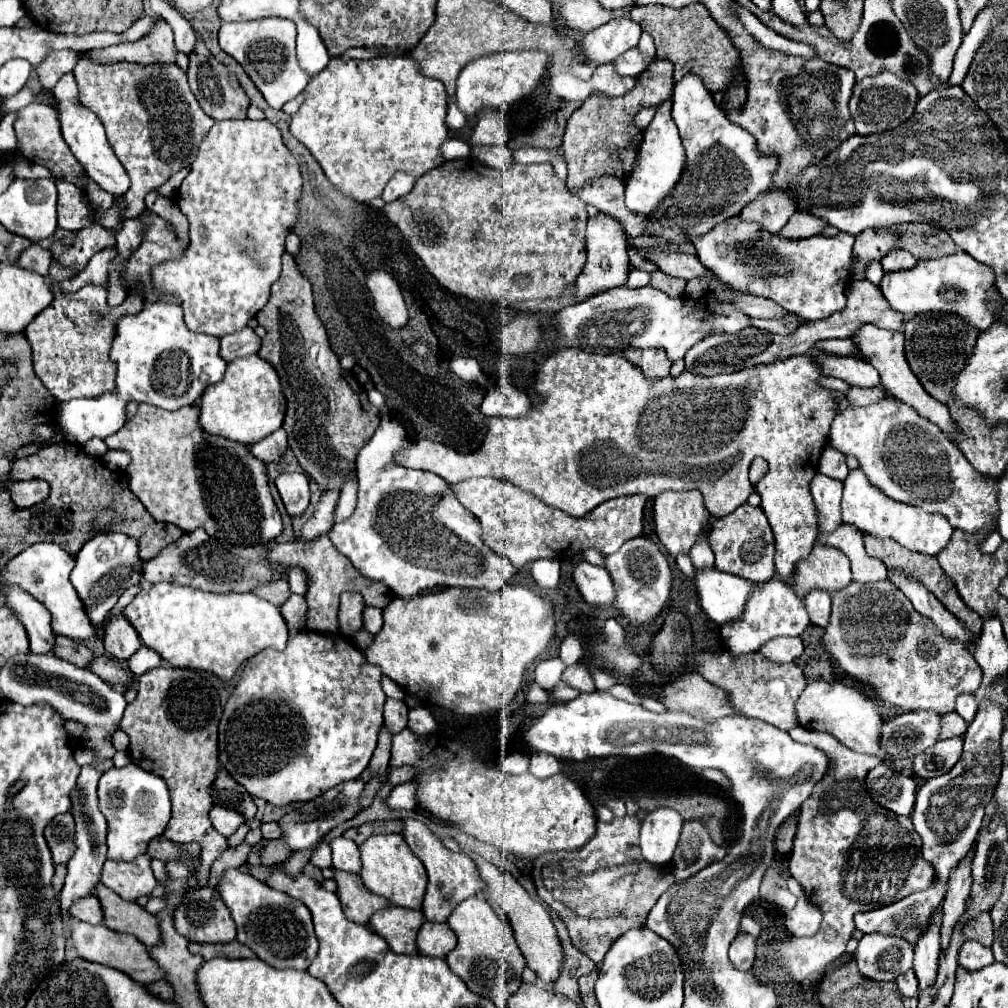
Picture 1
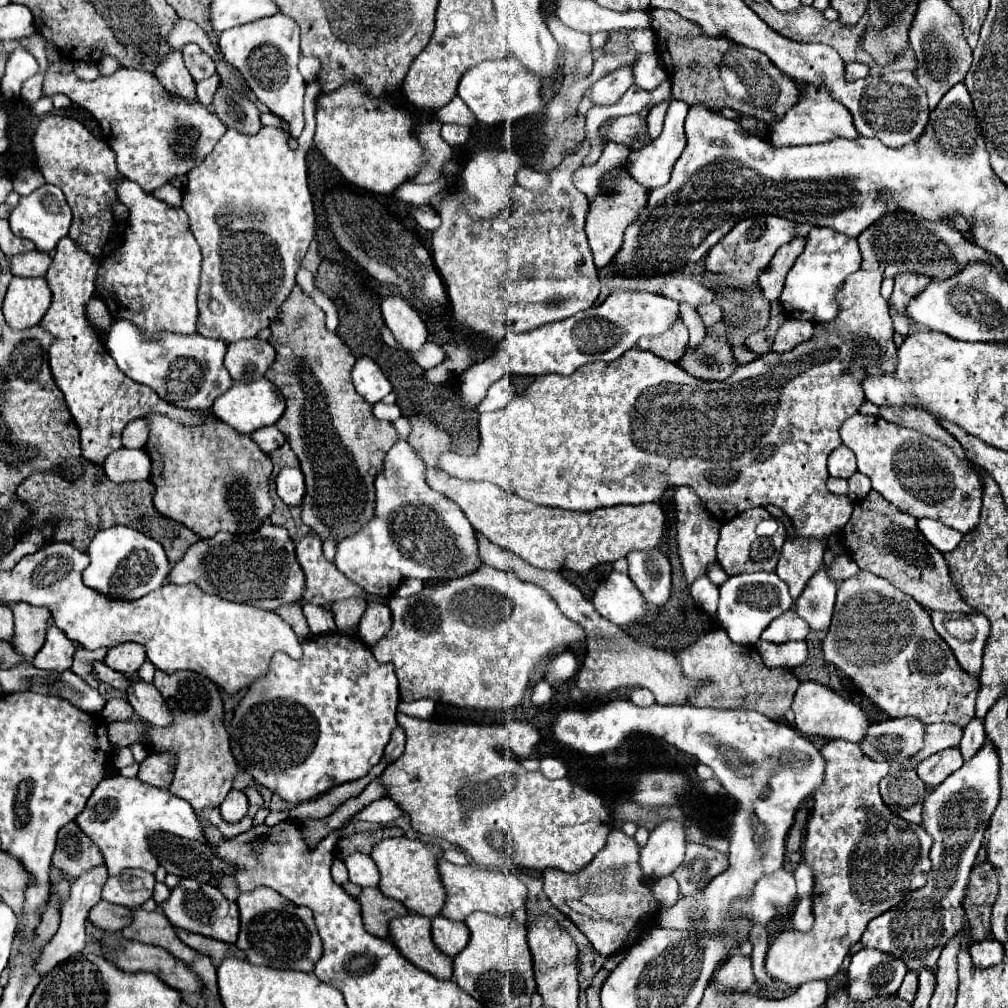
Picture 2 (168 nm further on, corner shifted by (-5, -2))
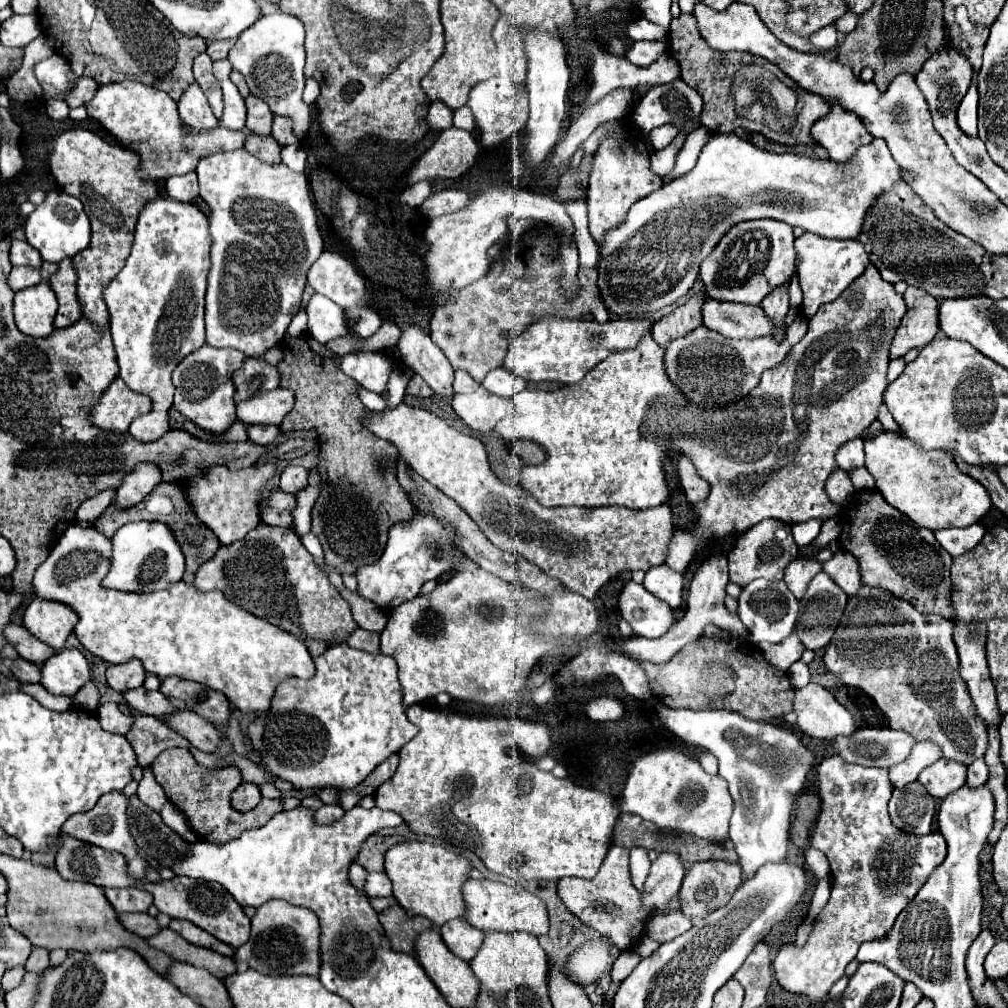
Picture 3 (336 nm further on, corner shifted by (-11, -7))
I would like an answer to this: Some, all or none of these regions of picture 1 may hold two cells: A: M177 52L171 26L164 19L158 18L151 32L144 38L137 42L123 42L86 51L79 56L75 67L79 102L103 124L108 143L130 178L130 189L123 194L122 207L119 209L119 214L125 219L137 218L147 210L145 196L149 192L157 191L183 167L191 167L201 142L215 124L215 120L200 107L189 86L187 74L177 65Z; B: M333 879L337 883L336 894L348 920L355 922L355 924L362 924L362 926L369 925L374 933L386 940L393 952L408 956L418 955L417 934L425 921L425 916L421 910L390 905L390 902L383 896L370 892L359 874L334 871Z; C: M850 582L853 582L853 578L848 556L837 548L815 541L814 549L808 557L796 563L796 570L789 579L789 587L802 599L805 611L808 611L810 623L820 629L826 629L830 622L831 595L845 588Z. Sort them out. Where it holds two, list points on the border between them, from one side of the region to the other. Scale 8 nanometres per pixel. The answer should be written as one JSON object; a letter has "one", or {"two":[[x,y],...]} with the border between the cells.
{"A":{"two":[[84,54],[92,61],[100,63],[134,61],[143,65],[157,62],[176,64]]},"B":{"two":[[391,905],[376,911],[370,917],[369,924]]},"C":{"two":[[831,594],[823,588],[812,588],[802,599]]}}

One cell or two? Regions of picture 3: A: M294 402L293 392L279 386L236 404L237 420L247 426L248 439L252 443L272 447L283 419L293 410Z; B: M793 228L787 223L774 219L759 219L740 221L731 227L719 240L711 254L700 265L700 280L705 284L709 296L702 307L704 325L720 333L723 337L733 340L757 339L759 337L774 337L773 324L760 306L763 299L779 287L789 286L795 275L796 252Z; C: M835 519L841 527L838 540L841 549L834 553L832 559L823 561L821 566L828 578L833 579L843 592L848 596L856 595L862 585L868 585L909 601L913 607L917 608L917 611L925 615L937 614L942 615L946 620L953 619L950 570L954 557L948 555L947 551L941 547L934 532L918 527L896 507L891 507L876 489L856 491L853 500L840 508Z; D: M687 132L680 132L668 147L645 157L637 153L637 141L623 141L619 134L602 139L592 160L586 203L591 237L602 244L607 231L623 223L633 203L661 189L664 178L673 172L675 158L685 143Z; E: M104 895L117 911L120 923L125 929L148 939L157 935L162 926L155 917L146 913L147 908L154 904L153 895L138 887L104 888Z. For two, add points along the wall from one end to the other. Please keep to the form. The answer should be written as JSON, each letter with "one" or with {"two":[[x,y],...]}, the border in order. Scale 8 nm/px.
{"A":{"two":[[247,426],[251,424],[275,424],[279,426]]},"B":{"two":[[708,299],[745,302],[759,306]]},"C":{"two":[[841,549],[848,551],[856,559],[859,568],[859,578],[862,584]]},"D":{"two":[[650,158],[649,167],[663,178]]},"E":{"two":[[145,912],[132,911],[118,914]]}}

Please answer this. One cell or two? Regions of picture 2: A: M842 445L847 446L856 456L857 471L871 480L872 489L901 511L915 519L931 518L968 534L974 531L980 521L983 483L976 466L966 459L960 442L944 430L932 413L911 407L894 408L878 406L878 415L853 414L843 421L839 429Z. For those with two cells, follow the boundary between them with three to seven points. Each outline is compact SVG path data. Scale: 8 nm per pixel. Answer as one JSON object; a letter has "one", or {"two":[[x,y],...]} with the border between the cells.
{"A":{"two":[[878,415],[887,421],[914,428],[937,440],[943,441],[954,453],[965,459]]}}

